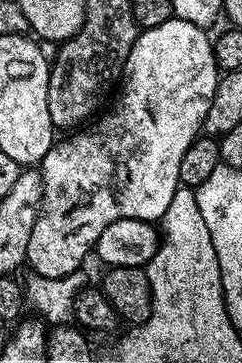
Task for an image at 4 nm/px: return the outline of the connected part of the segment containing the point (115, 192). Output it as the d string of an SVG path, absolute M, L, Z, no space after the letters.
M177 17L164 21L164 25L156 25L156 29L143 30L132 45L130 55L126 59L124 82L121 84L121 87L123 86L122 96L119 97L114 111L108 112L109 110L107 110L97 122L90 125L95 125L95 127L87 126L85 129L71 134L74 135L71 139L59 138L54 146L51 147L50 152L44 156L40 164L42 173L42 201L38 220L32 229L32 237L28 241L28 249L26 250L26 263L28 267L34 270L33 274L37 278L55 279L56 277L75 274L79 270L77 267L85 261L86 254L89 253L90 255L95 250L95 243L101 233L104 232L104 229L107 229L108 225L112 225L113 222L120 221L121 219L162 220L164 213L168 209L168 205L172 205L172 197L177 193L180 186L178 182L178 178L180 177L180 161L184 157L184 153L188 153L188 145L192 145L192 141L199 138L206 121L206 114L214 100L214 94L218 91L220 68L214 56L214 45L211 36L208 37L206 35L209 34L203 28L192 25L192 21L184 21Z

